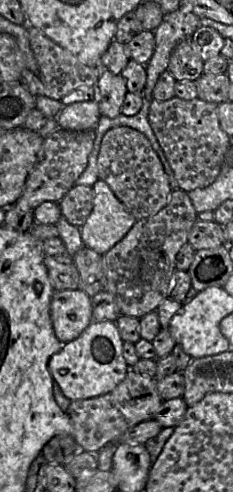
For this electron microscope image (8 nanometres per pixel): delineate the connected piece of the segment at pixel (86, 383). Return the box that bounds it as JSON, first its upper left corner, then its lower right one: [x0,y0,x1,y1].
[48,322,128,401]

